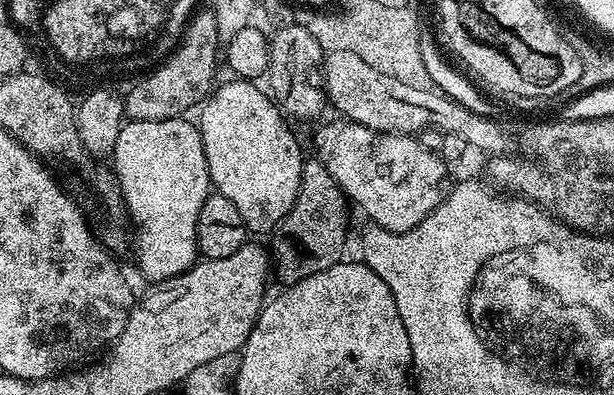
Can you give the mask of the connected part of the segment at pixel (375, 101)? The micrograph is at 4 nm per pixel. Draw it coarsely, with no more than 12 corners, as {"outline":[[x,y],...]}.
{"outline":[[356,53],[324,62],[329,106],[368,129],[413,136],[450,123],[467,148],[503,154],[501,122],[439,90],[396,81]]}

